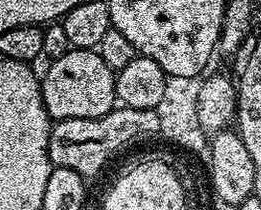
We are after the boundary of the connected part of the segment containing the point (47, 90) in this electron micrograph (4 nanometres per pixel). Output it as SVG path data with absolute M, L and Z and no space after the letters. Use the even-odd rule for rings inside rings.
M71 50L49 63L46 75L41 75L42 99L51 119L99 118L115 109L116 71L108 68L97 50Z

